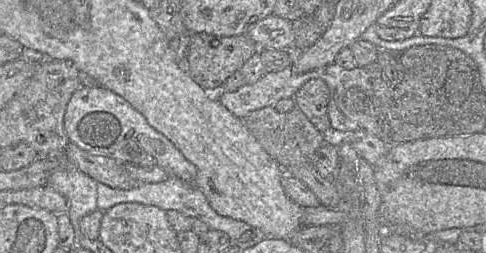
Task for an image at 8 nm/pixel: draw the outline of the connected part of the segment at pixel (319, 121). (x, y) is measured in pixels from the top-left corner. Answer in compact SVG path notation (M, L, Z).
M319 78L307 81L296 91L293 99L318 131L331 136L331 123L327 111L330 90L325 81Z

